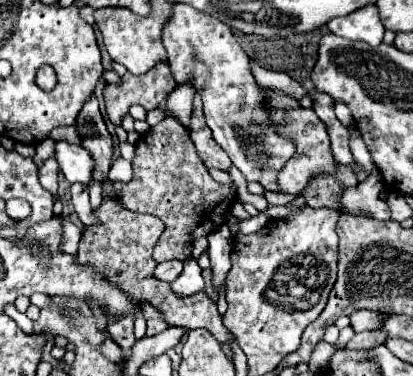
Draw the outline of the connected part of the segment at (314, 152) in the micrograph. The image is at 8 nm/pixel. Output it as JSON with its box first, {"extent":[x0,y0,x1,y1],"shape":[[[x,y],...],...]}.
{"extent":[263,88,335,194],"shape":[[[263,88],[265,90],[265,108],[271,116],[271,122],[275,124],[275,130],[279,136],[291,140],[295,144],[295,154],[293,158],[287,160],[287,164],[283,164],[283,168],[279,170],[277,174],[277,184],[279,184],[279,190],[283,194],[299,194],[305,186],[307,186],[307,180],[309,176],[315,176],[315,174],[321,174],[321,172],[333,172],[335,170],[335,158],[331,154],[331,148],[329,148],[329,136],[327,136],[327,128],[325,124],[317,118],[317,114],[309,108],[303,108],[299,104],[299,100],[291,98],[289,94],[277,90],[277,88]]]}

